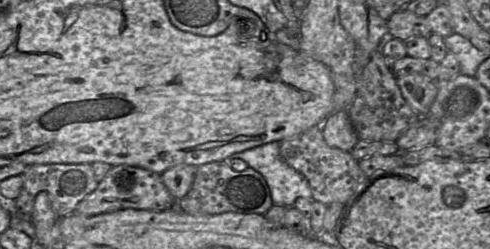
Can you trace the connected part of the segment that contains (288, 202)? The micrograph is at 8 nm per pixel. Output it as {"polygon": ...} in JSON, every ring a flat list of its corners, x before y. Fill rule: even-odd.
{"polygon":[[274,141,235,153,230,158,246,162,263,176,274,205,293,207,301,197,312,201,308,181,281,159,279,146,280,142]]}

